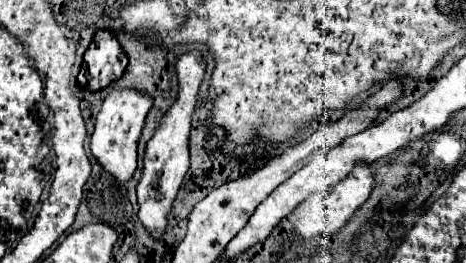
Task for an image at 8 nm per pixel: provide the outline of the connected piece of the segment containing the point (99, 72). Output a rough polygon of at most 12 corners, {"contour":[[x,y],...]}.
{"contour":[[97,31],[85,51],[79,85],[91,91],[117,81],[127,55],[115,33]]}

